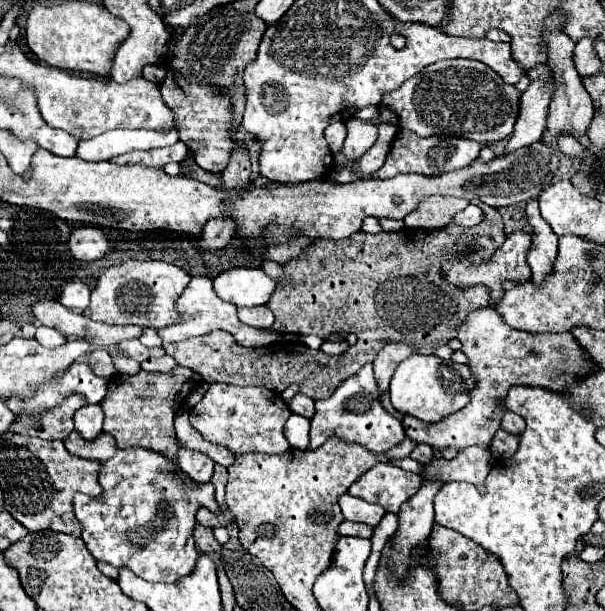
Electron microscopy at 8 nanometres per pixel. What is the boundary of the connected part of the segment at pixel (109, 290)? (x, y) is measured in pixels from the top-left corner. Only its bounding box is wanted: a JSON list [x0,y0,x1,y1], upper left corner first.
[92,260,190,328]

